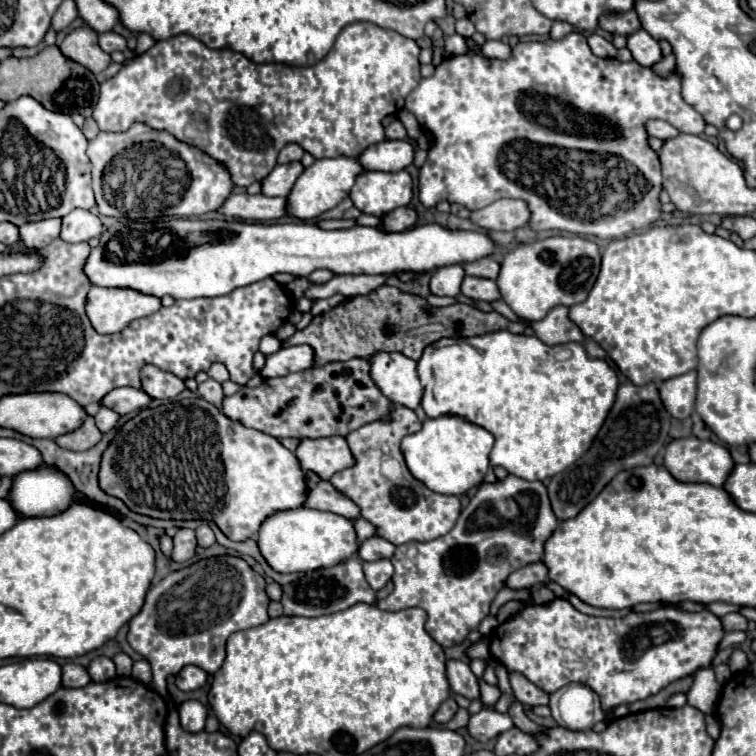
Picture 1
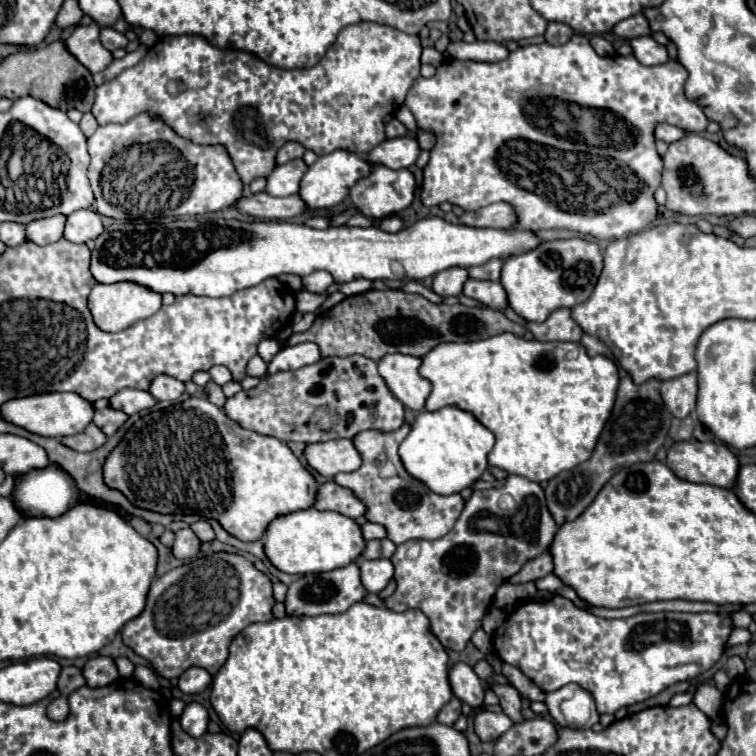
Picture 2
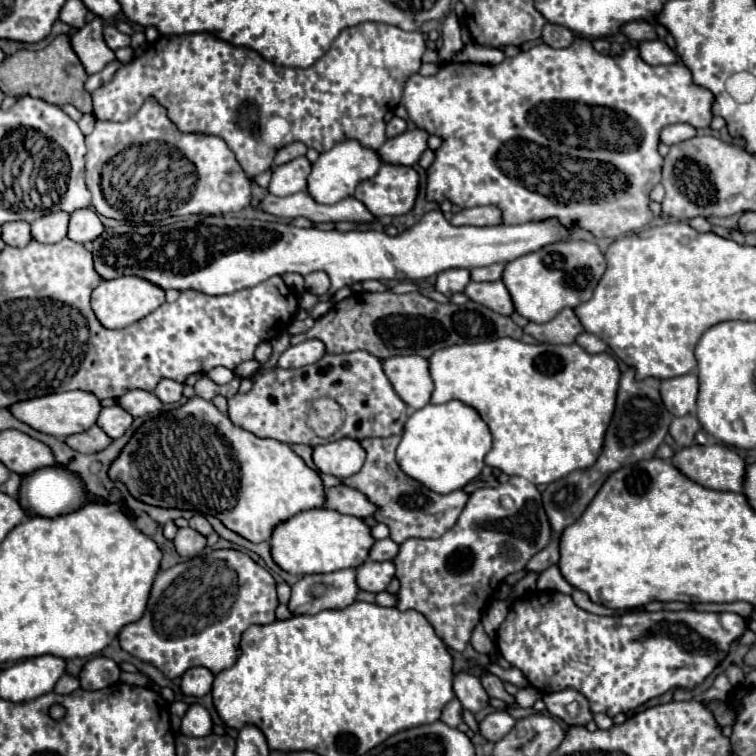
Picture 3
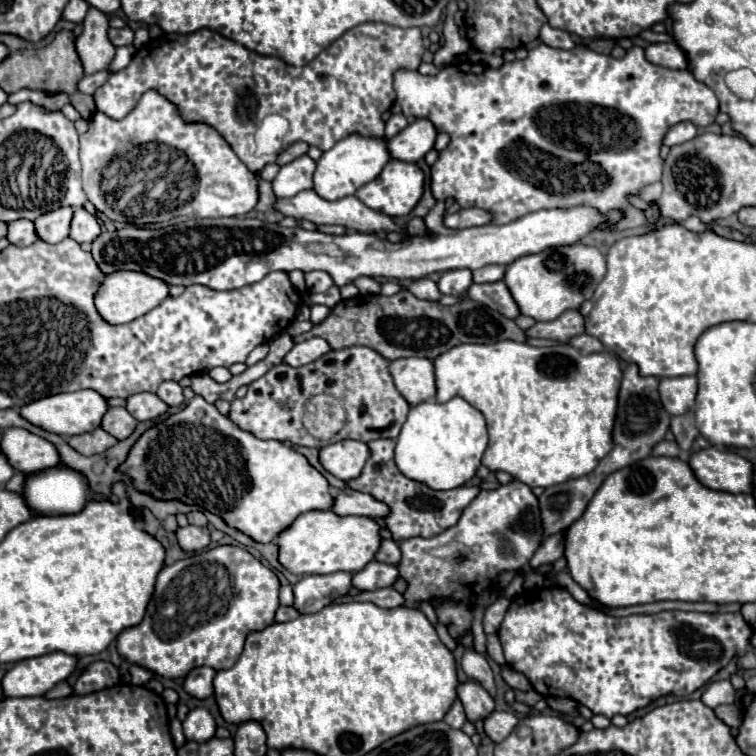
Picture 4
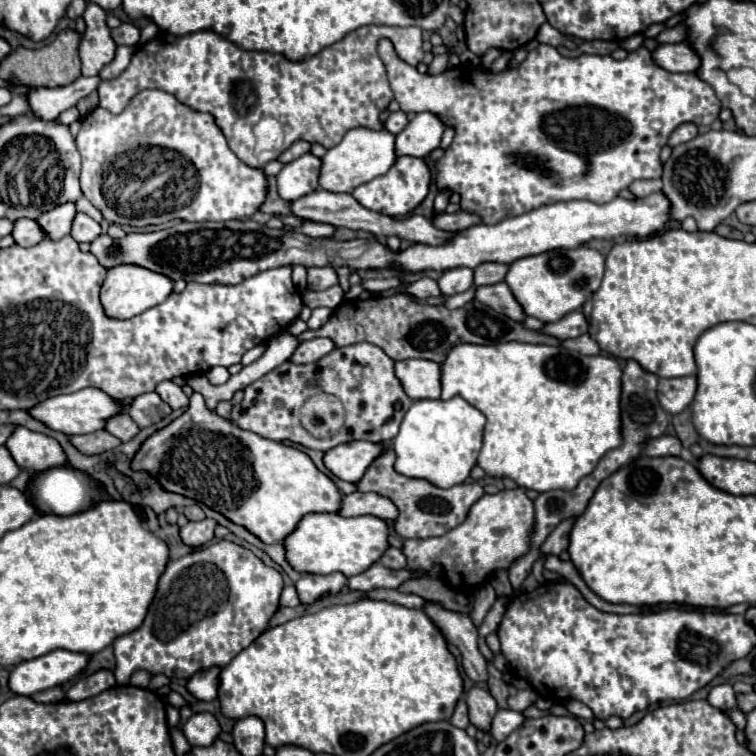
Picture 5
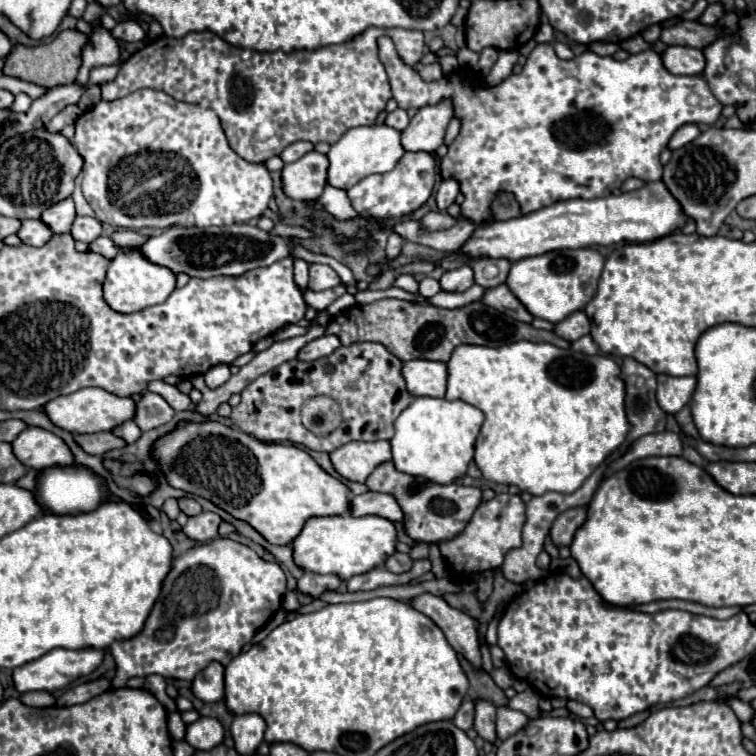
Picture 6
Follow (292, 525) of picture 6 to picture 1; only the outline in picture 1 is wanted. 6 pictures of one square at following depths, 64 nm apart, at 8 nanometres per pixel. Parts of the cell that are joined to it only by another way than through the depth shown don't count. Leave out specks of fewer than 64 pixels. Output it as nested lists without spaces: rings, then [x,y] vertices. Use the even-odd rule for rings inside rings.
[[[204,398],[144,408],[128,420],[102,456],[100,488],[152,518],[216,522],[232,540],[254,538],[268,516],[304,506],[308,494],[306,472],[280,440],[230,420]]]

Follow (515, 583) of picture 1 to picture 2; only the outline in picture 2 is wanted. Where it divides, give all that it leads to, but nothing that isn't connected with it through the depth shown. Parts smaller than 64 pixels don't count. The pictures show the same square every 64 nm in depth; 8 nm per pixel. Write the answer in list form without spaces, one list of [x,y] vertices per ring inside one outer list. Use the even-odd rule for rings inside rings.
[[[544,552],[544,554],[536,556],[536,558],[528,560],[522,566],[522,570],[516,576],[510,578],[510,582],[516,582],[518,584],[518,582],[528,582],[528,580],[538,580],[538,578],[546,576],[548,572],[552,572],[552,568],[554,568],[552,556],[550,556],[550,552]]]

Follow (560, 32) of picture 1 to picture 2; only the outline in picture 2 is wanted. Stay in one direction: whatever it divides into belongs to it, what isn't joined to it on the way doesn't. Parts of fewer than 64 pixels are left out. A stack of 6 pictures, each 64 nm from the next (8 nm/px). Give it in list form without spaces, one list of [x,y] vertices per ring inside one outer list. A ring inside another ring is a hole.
[[[550,22],[546,32],[544,32],[544,38],[548,44],[566,44],[570,38],[572,38],[574,30],[562,22]]]

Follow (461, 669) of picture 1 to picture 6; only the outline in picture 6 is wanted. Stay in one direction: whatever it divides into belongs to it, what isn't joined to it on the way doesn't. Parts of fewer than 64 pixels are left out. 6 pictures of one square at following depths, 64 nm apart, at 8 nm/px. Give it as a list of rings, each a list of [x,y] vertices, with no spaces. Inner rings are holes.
[[[476,700],[476,718],[474,728],[480,738],[486,742],[496,742],[496,706],[486,700]]]

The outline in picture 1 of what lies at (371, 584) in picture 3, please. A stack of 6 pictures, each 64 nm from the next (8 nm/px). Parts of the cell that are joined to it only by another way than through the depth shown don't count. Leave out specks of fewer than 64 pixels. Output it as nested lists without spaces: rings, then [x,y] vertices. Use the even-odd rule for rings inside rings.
[[[376,560],[376,562],[362,562],[366,582],[370,584],[372,590],[380,590],[386,586],[386,582],[392,578],[394,568],[390,560]]]

